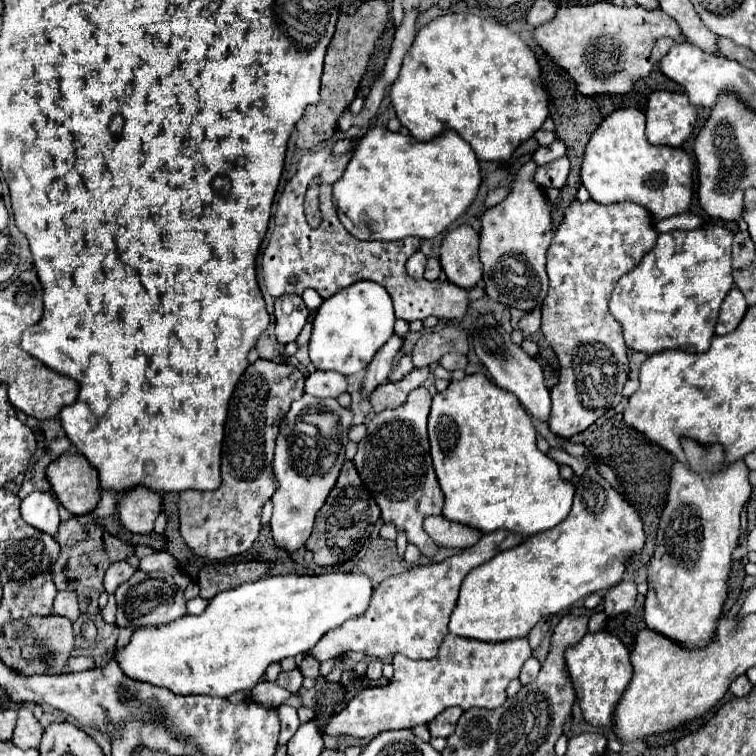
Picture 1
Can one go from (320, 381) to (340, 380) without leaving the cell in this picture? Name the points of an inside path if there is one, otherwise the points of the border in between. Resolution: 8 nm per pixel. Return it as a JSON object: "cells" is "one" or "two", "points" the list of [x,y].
{"cells":"one","points":[[320,380]]}

